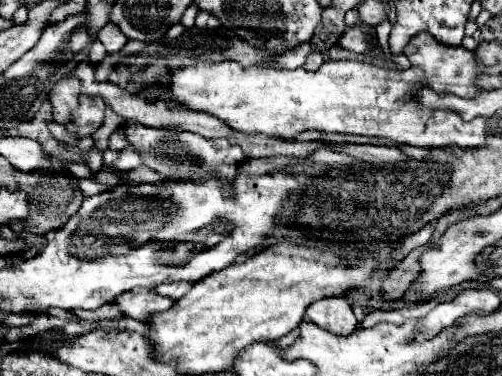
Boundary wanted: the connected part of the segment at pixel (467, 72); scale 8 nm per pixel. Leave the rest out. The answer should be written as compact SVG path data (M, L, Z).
M420 32L408 42L408 46L404 48L404 54L412 62L412 66L418 66L424 70L428 78L428 88L436 90L438 94L450 92L460 98L474 98L480 92L480 88L474 84L474 80L480 76L480 68L470 50L462 46L444 46L436 42L428 32Z

